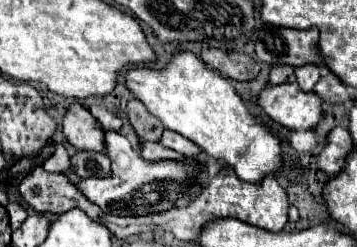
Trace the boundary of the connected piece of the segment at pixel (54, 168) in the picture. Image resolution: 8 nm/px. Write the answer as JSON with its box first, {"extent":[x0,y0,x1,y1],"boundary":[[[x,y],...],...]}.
{"extent":[43,142,69,172],"boundary":[[[51,142],[51,146],[55,150],[53,150],[53,154],[49,158],[43,160],[43,168],[47,172],[65,172],[69,168],[69,156],[65,152],[65,146],[57,142]]]}

